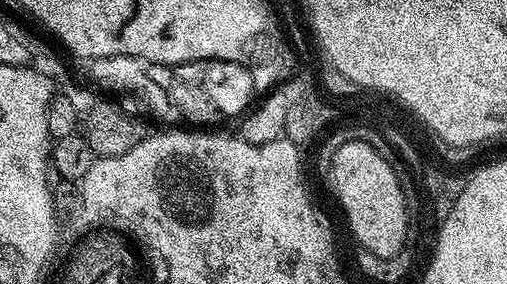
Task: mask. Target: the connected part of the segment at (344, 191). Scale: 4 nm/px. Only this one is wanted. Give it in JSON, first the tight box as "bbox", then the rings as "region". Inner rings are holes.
{"bbox":[327,143,407,258],"region":[[[345,143],[329,159],[331,167],[327,170],[327,178],[331,181],[331,190],[347,217],[347,226],[356,239],[358,245],[364,246],[374,256],[379,258],[395,258],[401,252],[407,236],[407,204],[402,192],[402,184],[399,183],[398,173],[391,167],[389,160],[382,152],[373,149],[368,143]]]}

